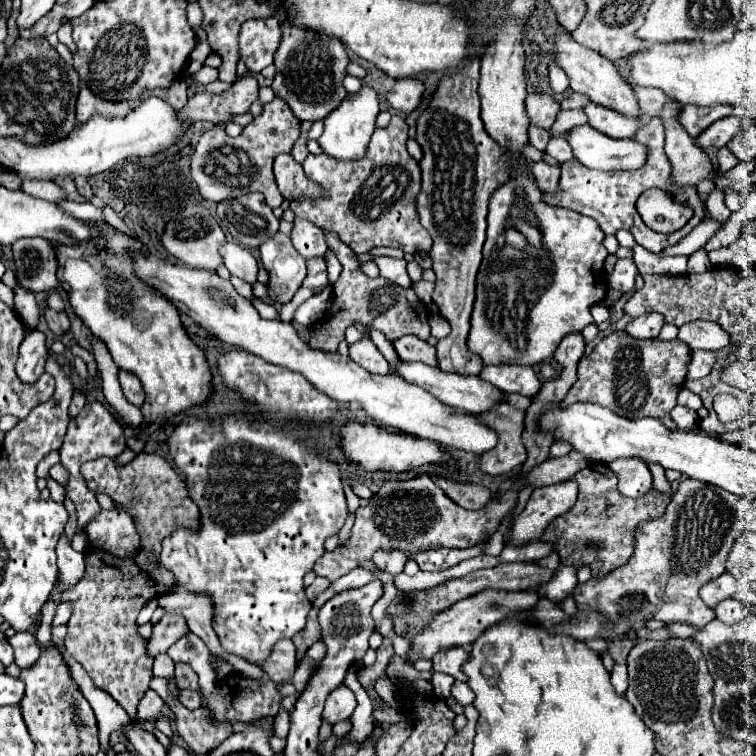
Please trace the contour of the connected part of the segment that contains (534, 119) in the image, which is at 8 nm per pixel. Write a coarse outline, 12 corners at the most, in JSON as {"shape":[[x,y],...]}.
{"shape":[[531,93],[527,115],[531,125],[551,129],[559,101]]}

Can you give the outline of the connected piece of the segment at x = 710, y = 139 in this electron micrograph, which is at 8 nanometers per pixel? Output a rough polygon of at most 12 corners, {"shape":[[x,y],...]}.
{"shape":[[731,115],[695,139],[699,147],[725,147],[747,121]]}

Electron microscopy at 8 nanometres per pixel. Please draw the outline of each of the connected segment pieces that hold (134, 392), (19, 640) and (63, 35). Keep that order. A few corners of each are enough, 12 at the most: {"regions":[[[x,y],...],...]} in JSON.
{"regions":[[[119,371],[125,399],[141,407],[145,401],[141,381],[133,373]],[[41,615],[31,631],[9,639],[21,669],[37,661],[41,647],[35,641]],[[67,21],[57,31],[61,43],[69,45],[71,53],[75,53],[72,39],[72,26]]]}

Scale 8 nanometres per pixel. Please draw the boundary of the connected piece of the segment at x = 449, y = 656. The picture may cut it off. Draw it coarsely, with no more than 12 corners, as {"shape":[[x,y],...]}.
{"shape":[[441,651],[433,661],[435,671],[447,673],[457,681],[465,681],[461,663],[469,653]]}

